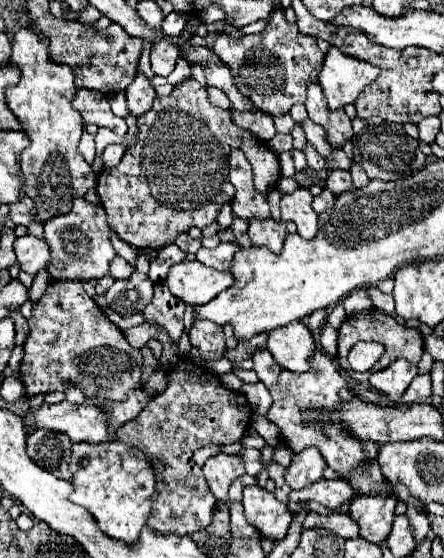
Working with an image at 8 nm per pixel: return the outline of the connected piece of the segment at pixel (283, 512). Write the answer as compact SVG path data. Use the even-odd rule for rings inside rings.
M247 486L243 490L243 508L247 520L261 532L263 538L281 540L287 534L293 514L275 498L273 492L261 486Z

